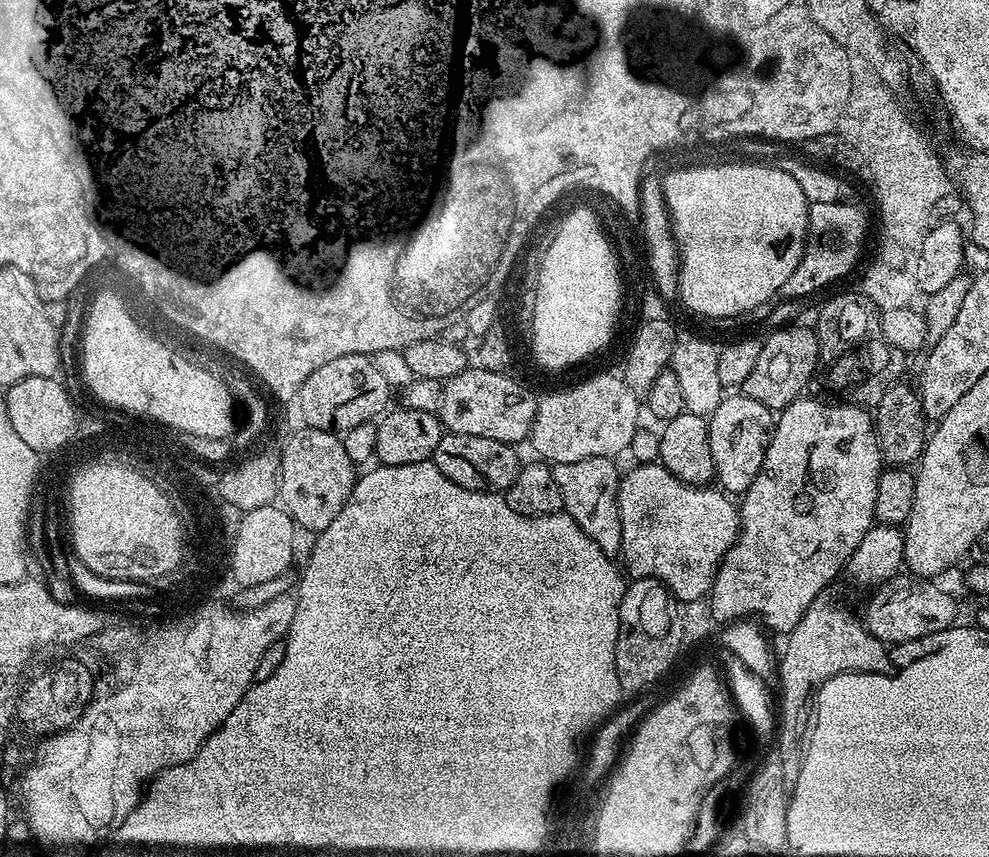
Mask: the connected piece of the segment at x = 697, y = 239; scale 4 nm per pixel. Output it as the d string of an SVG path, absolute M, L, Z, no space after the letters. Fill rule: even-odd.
M722 165L711 166L710 169L696 172L680 171L677 177L666 185L666 194L662 198L667 204L672 220L672 231L675 233L676 243L680 245L679 254L682 256L684 270L684 293L688 295L690 304L698 308L699 312L732 312L736 318L744 312L769 303L779 293L782 286L786 286L786 278L794 274L794 270L804 253L804 241L808 239L808 199L802 194L802 186L790 178L790 174L775 170L746 169L742 166L727 167Z

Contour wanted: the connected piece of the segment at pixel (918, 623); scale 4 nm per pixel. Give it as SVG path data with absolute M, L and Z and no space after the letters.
M897 574L885 580L873 591L875 593L862 611L865 627L890 646L902 646L907 641L953 627L957 623L958 606L953 596L936 584L939 583L910 574Z

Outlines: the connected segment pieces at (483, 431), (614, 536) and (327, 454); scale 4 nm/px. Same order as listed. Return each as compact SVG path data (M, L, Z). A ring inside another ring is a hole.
M469 366L463 372L450 378L444 384L442 406L438 413L441 425L448 432L458 434L474 434L478 438L494 438L494 442L502 442L513 446L519 445L519 440L527 441L532 434L532 423L536 417L538 403L537 393L532 393L524 384L519 384L509 373L491 373L479 366Z
M611 456L582 458L582 462L566 462L551 465L554 482L558 482L564 499L563 511L571 516L580 529L600 547L604 556L620 556L622 542L622 522L618 508L618 490L622 479L621 469L616 469L617 461Z
M300 426L300 429L289 438L284 444L284 449L279 449L280 458L280 485L284 488L284 496L287 501L287 509L293 520L301 529L304 528L311 534L318 534L342 514L342 506L350 498L352 488L358 479L357 465L350 462L350 457L346 454L346 446L343 439L337 433L318 430Z

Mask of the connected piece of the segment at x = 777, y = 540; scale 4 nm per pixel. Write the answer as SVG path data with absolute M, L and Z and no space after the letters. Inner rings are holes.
M799 398L786 405L775 417L766 458L762 458L762 470L758 470L754 482L739 501L740 533L724 556L707 597L717 625L764 617L766 596L778 596L778 582L794 580L794 566L810 564L810 550L814 550L814 546L826 546L830 518L842 518L842 502L848 502L848 552L851 556L876 520L874 502L878 498L882 457L873 413L851 402L827 404L824 400L806 399Z

